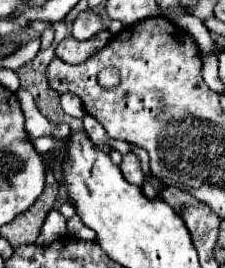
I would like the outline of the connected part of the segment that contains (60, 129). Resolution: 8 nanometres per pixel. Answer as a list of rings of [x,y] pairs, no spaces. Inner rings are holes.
[[[19,88],[17,90],[17,100],[19,100],[19,106],[21,106],[21,112],[25,116],[25,130],[31,138],[39,138],[39,136],[57,136],[57,138],[67,138],[71,134],[69,126],[67,124],[53,124],[49,122],[35,106],[35,100],[33,96]]]

